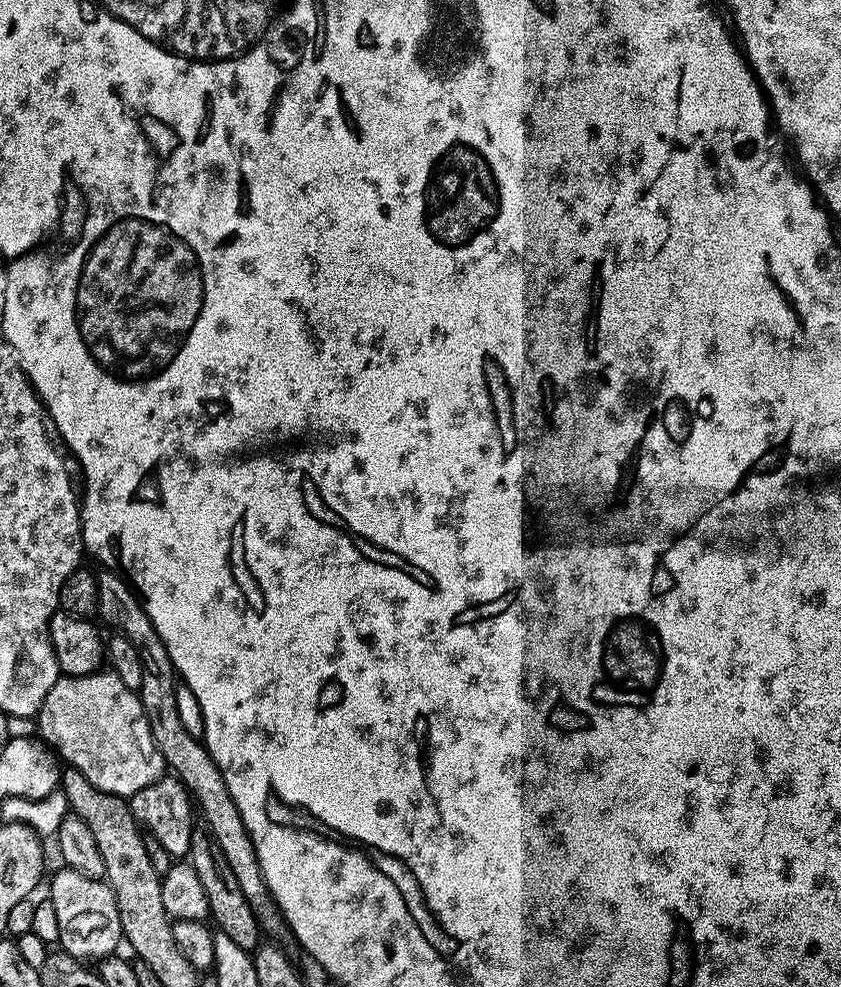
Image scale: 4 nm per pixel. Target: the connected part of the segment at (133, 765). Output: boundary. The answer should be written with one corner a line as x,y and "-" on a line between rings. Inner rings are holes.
101,670
92,676
64,676
61,678
54,686
54,690
50,690
50,694
40,711
38,717
38,736
39,739
43,740
56,753
57,757
67,767
78,770
91,784
98,786
98,790
102,790
106,794
131,798
134,794
146,790
146,786
154,786
154,782
162,779
166,772
166,765
162,754
156,749
154,734
150,734
150,722
146,718
146,710
142,706
139,695
135,691
127,689
125,683
112,670

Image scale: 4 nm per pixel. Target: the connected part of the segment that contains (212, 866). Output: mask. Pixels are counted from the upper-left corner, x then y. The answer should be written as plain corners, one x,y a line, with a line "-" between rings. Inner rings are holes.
197,826
192,829
190,863
198,878
202,878
202,890
206,890
210,920
218,929
219,935
230,938
230,942
242,946
242,950
246,950
249,954
255,953
262,943
260,923
250,902
246,902
246,894
242,894
242,885
238,883
234,870
230,868
230,862
226,860
222,846
218,846
207,826

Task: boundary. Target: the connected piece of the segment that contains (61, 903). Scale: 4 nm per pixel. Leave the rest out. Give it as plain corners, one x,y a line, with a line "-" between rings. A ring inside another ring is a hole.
63,870
52,880
52,896
50,903
58,913
58,930
60,931
59,947
68,955
81,962
103,962
109,956
117,955
119,944
124,940
122,918
118,910
118,898
114,890
104,880
91,880
83,874
71,870

